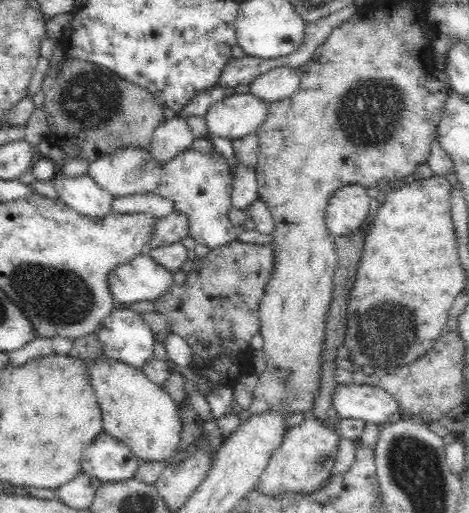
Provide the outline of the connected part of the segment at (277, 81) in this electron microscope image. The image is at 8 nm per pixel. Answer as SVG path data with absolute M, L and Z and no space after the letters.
M273 68L250 83L250 92L270 104L291 97L298 90L299 82L298 68Z

